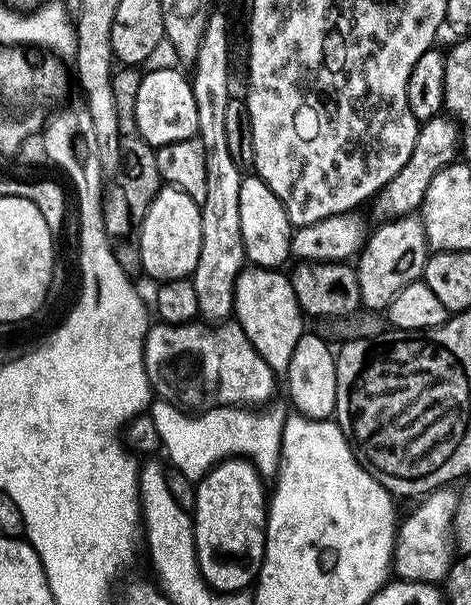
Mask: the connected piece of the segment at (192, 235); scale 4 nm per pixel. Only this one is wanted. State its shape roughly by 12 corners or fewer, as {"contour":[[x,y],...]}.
{"contour":[[162,185],[141,225],[141,270],[189,278],[203,244],[201,207]]}

